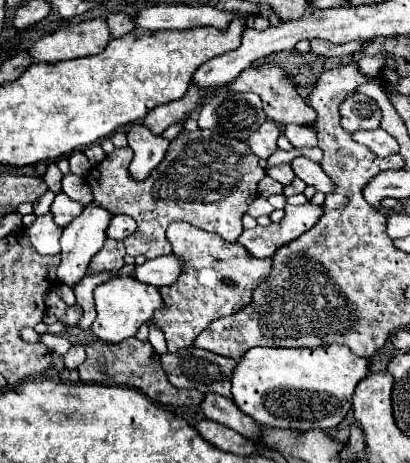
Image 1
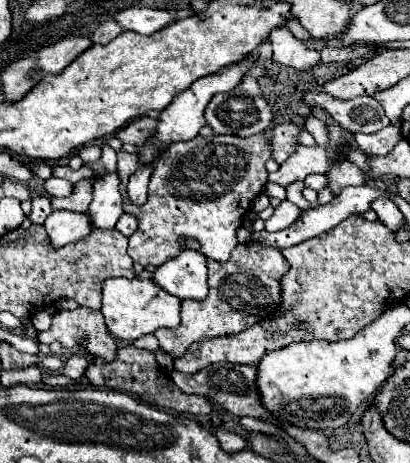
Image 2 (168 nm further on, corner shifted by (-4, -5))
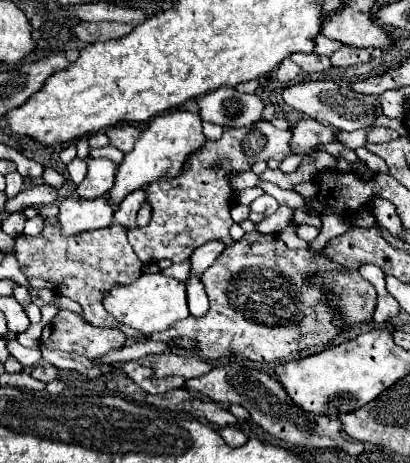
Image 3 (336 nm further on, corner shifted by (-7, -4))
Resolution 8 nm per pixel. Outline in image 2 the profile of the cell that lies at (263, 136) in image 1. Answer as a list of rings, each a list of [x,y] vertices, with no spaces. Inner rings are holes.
[[[279,124],[273,128],[273,158],[283,164],[297,148],[297,138],[301,134],[301,126],[297,124]]]

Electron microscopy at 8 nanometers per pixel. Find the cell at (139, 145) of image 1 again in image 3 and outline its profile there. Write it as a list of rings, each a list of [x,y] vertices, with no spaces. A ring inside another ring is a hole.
[[[144,189],[132,191],[132,193],[120,203],[120,207],[116,209],[116,213],[114,213],[116,223],[124,225],[126,229],[136,227],[136,213],[138,213],[138,209],[140,209],[144,203],[146,203],[146,191],[144,191]]]

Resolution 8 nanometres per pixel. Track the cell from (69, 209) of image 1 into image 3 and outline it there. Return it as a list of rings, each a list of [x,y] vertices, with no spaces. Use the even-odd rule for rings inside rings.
[[[86,159],[88,175],[76,187],[76,195],[80,199],[96,199],[102,197],[114,183],[116,163],[110,159]]]

